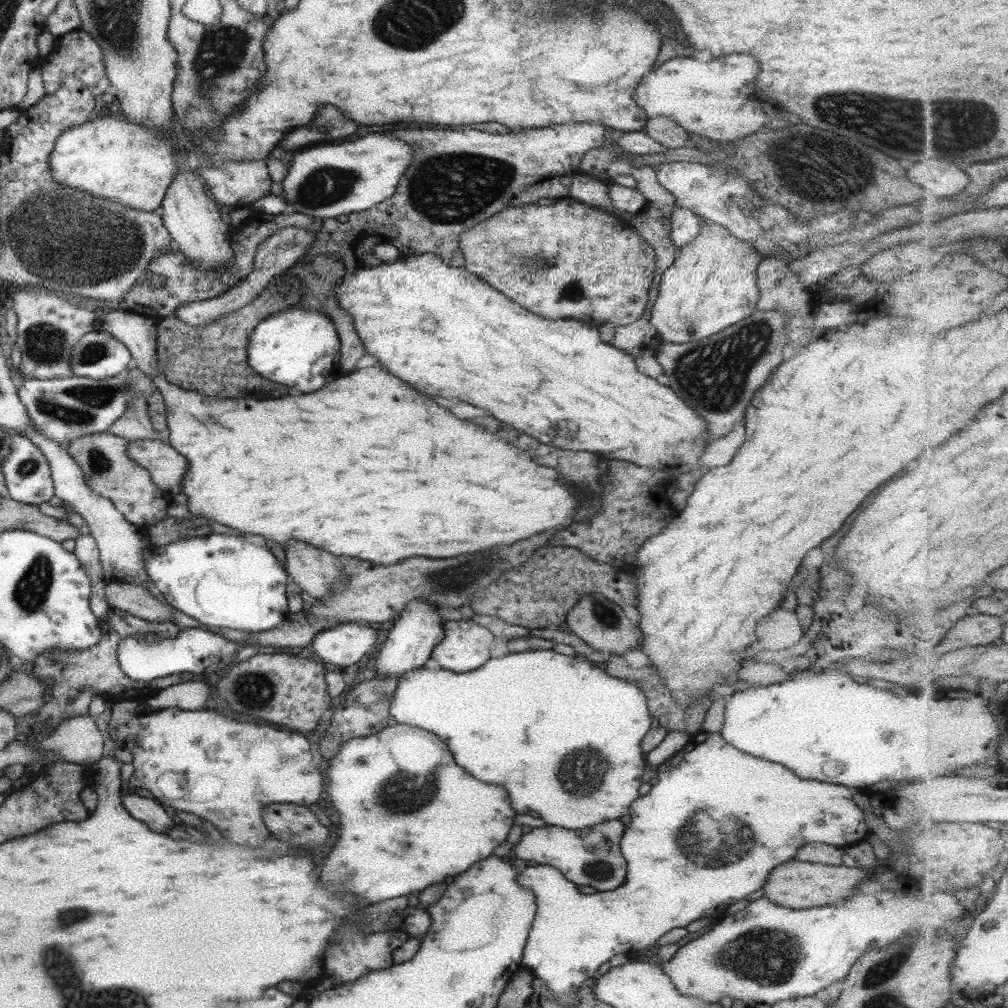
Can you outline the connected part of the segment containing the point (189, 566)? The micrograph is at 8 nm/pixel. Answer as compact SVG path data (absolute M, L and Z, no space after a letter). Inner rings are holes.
M211 534L173 541L160 547L152 545L149 546L149 557L145 567L149 580L155 584L155 588L162 594L167 605L209 628L215 626L215 628L243 630L247 633L265 632L275 628L283 620L292 619L285 598L285 580L287 580L285 569L268 548L249 544L243 536Z

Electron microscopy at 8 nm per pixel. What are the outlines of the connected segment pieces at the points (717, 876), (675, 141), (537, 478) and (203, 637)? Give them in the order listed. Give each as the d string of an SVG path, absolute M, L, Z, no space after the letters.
M709 732L692 735L681 750L656 768L659 784L655 788L661 786L665 790L652 787L645 795L633 800L631 820L619 844L627 864L626 880L622 886L601 894L579 894L577 888L555 868L529 863L531 868L525 868L519 874L521 884L531 888L535 894L536 912L519 965L525 965L535 979L545 982L557 1004L575 1006L577 988L615 954L647 950L659 944L659 938L671 928L683 928L689 922L713 916L715 910L725 908L732 903L731 900L741 900L759 890L773 868L789 858L793 860L799 846L809 842L851 846L867 838L863 811L851 801L851 792L847 788L817 780L799 780L787 768L751 758L725 744L719 736L719 733Z
M655 116L646 119L642 131L653 141L663 146L665 150L668 148L681 148L689 144L689 134L685 132L685 128L677 126L677 122L673 122L667 116Z
M113 308L111 312L98 312L99 330L107 332L118 342L121 342L130 353L130 358L136 363L137 370L145 373L164 401L166 411L166 425L168 428L167 443L177 453L185 457L189 469L181 478L181 493L187 496L187 509L193 518L201 518L203 523L211 526L231 526L233 530L241 534L263 534L263 538L269 538L277 542L279 546L285 546L287 540L295 538L307 544L315 544L317 548L323 548L335 556L353 556L358 561L369 560L373 564L395 564L397 560L409 558L409 556L423 556L423 558L453 558L459 554L471 554L481 552L491 546L509 546L515 540L529 538L531 534L545 532L555 526L567 526L573 522L575 508L581 498L581 490L577 490L573 484L559 480L555 470L543 468L533 464L527 452L521 452L519 448L499 440L495 434L485 432L479 426L473 426L467 420L459 420L455 416L449 416L441 406L433 404L431 398L419 394L409 384L401 382L399 378L391 376L385 368L361 368L355 370L343 378L337 378L331 384L323 386L321 390L299 394L299 396L283 396L277 400L253 400L253 398L235 398L235 400L219 400L214 397L205 397L192 391L183 391L166 380L164 374L157 372L156 364L156 326L158 318L144 317L135 313L129 313L119 308Z
M180 628L177 636L172 640L159 640L156 635L147 632L139 636L137 640L127 636L121 639L117 645L117 662L123 674L133 682L145 683L154 678L166 677L171 674L203 672L215 672L223 666L231 665L235 654L235 643L224 639L203 628Z

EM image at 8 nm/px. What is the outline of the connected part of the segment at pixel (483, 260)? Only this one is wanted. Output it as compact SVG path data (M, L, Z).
M569 196L556 199L549 205L533 202L505 208L461 232L457 236L457 245L465 258L461 268L481 277L515 304L547 320L575 318L592 328L601 324L625 326L641 317L653 280L654 254L645 239L617 215L583 205Z

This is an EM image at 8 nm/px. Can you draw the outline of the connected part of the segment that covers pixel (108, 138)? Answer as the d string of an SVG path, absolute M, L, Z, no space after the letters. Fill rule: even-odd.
M109 114L67 128L55 139L49 154L49 173L53 181L75 189L79 184L79 190L87 194L143 212L159 208L177 170L179 165L173 162L171 145L161 137L161 130L149 130Z

